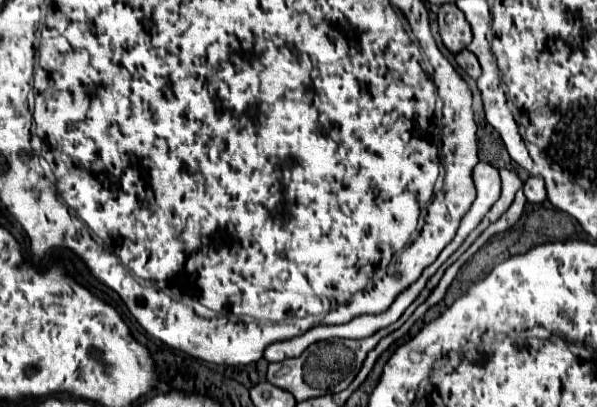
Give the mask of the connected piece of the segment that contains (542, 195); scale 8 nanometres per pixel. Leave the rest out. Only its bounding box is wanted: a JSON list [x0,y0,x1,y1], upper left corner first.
[523,175,547,203]

